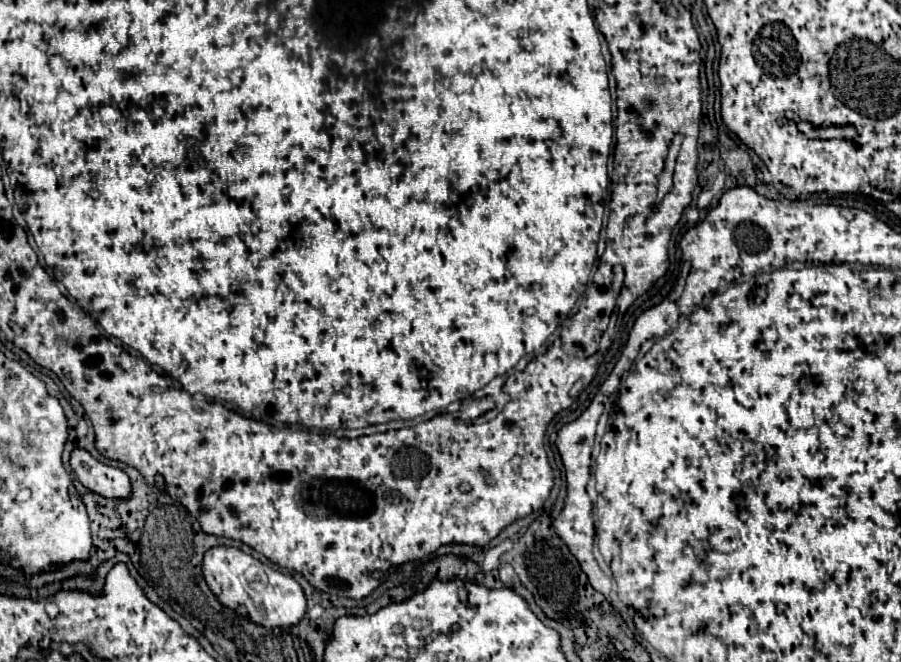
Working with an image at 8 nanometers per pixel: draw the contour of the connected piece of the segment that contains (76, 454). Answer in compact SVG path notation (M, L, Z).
M74 449L70 453L70 467L76 479L90 491L96 491L102 497L112 497L112 499L130 497L128 475L118 467L100 463L88 451Z

